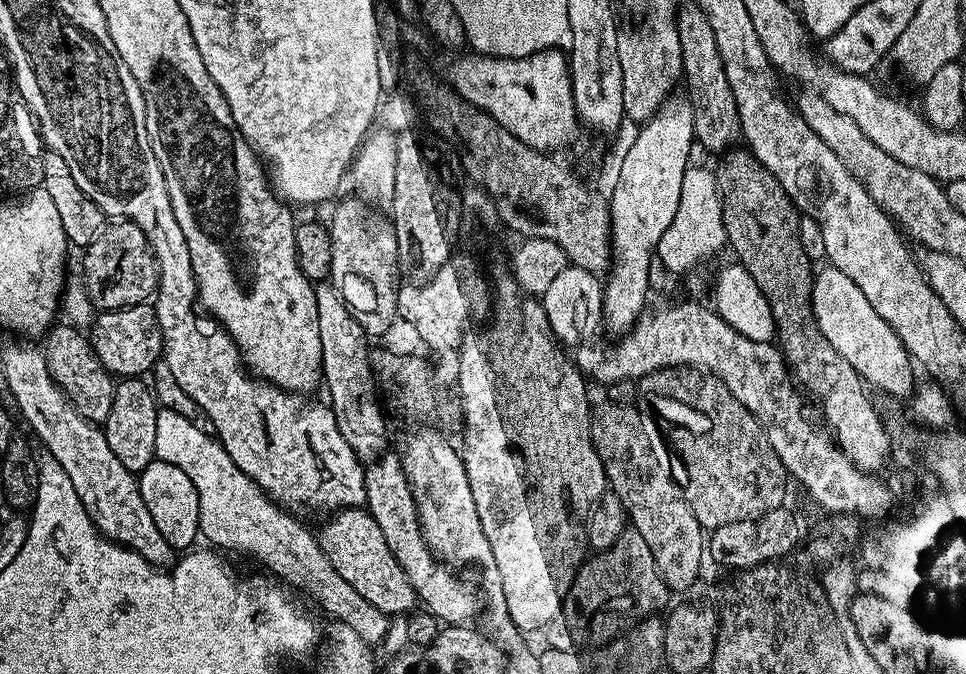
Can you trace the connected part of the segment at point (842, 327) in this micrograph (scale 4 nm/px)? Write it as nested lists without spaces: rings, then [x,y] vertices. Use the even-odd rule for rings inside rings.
[[[831,266],[817,271],[812,277],[812,319],[816,321],[816,328],[858,370],[858,374],[869,385],[881,388],[892,396],[911,397],[914,391],[912,382],[912,368],[914,361],[904,349],[904,343],[898,334],[880,317],[878,310],[870,306],[866,294],[854,286],[851,278],[846,278],[842,270]]]

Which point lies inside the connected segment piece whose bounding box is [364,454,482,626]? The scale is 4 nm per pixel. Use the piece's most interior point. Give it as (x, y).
(390, 501)

